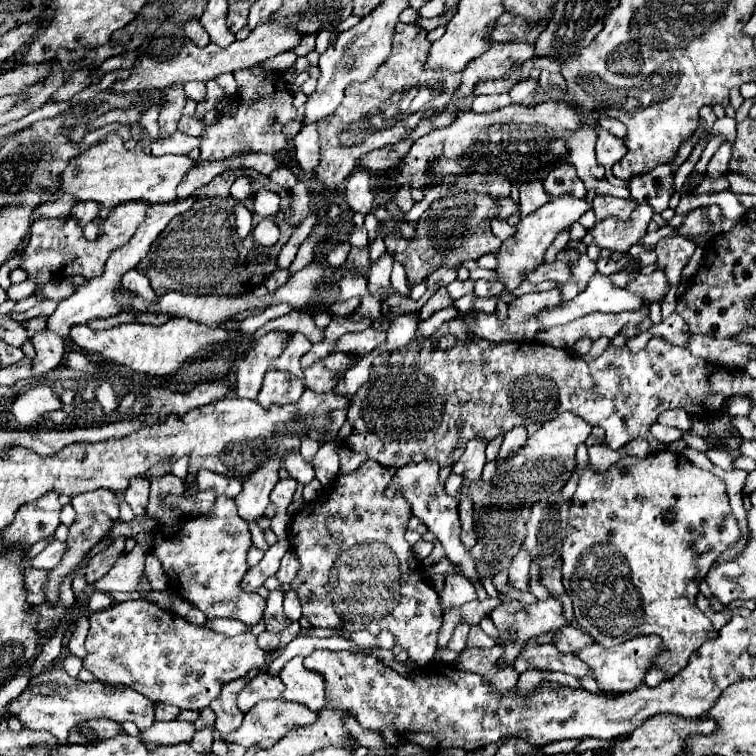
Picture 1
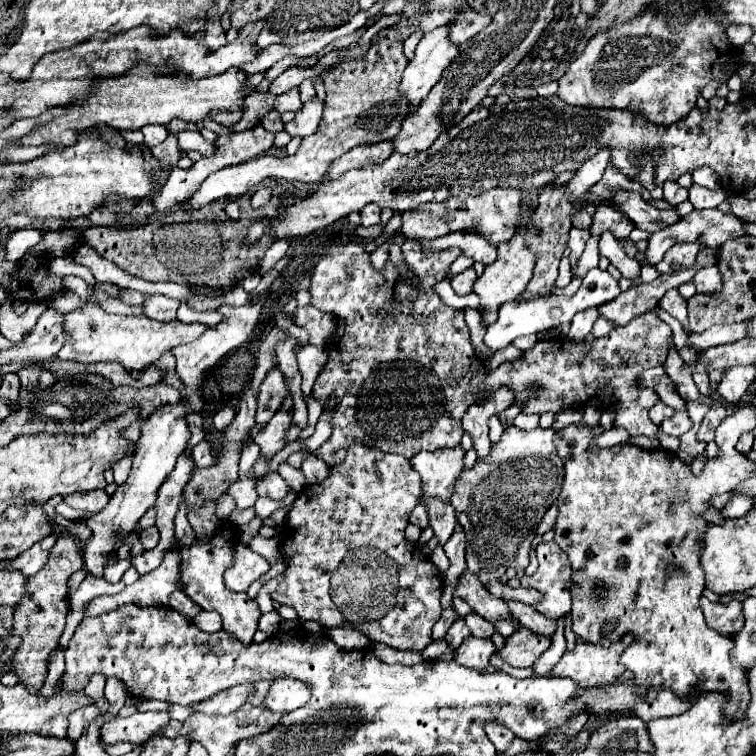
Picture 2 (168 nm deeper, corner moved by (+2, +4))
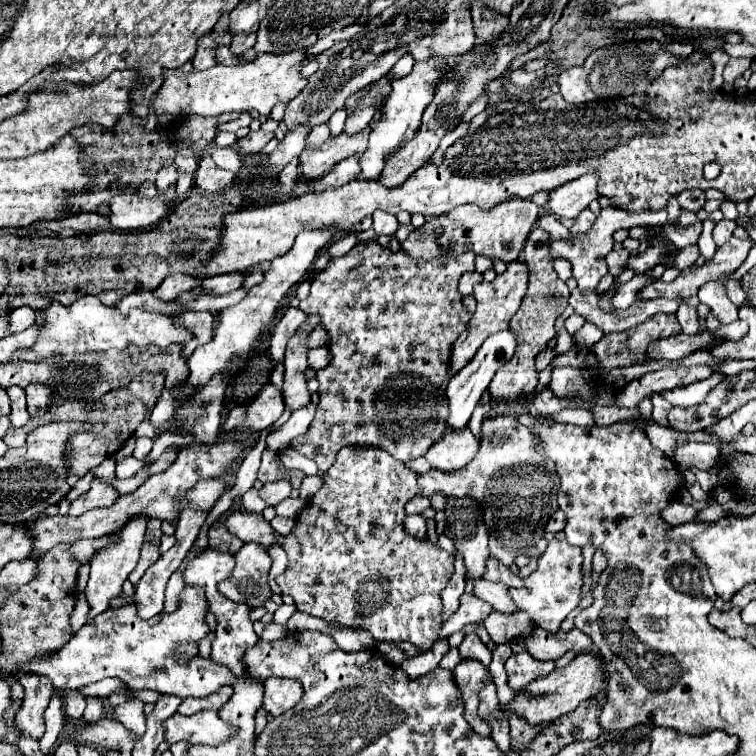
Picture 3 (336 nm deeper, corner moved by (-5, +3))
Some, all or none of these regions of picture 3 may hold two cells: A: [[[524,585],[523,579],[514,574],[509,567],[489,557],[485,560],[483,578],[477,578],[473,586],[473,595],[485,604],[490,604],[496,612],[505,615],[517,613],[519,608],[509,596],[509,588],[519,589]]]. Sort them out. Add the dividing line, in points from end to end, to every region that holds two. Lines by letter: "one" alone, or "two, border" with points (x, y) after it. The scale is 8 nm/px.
A: two, border (483, 578), (494, 582), (501, 581), (509, 587)

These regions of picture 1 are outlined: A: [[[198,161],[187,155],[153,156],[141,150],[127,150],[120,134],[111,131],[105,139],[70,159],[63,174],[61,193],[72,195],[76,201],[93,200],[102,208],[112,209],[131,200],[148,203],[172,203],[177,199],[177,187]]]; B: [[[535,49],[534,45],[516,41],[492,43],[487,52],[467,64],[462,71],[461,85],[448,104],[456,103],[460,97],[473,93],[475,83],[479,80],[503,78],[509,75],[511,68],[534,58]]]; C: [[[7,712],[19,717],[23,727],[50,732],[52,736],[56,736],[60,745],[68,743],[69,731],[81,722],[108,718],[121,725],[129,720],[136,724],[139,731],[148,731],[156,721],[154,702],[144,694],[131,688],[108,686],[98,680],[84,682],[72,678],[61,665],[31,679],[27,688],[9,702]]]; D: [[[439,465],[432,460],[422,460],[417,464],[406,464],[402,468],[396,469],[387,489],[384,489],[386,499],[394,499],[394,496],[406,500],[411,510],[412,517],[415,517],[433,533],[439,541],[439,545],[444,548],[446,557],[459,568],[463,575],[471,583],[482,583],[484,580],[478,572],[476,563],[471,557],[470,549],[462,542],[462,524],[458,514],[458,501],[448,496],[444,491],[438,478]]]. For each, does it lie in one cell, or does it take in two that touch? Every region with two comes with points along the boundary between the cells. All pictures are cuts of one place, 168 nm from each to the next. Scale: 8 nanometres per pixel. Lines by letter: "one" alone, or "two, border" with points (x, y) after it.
A: one
B: one
C: one
D: one

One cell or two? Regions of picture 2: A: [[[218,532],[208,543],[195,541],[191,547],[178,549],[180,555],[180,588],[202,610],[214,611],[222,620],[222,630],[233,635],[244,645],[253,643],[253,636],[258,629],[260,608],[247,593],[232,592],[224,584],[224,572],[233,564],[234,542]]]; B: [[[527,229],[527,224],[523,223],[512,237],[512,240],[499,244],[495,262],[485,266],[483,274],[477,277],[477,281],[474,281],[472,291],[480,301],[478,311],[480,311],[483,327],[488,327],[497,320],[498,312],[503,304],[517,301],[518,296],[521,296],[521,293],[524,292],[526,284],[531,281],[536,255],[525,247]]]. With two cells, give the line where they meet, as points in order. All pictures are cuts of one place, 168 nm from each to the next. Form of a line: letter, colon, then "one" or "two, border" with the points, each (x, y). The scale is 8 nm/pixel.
A: one
B: one

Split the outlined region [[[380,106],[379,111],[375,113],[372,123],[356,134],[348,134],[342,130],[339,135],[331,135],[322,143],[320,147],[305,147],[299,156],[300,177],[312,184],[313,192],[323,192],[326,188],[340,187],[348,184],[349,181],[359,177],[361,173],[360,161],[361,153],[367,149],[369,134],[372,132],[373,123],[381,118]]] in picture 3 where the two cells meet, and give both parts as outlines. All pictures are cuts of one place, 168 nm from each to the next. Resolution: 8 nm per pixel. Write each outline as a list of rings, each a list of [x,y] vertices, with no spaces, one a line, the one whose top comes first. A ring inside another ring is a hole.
[[[380,106],[379,111],[377,111],[373,117],[372,123],[359,133],[348,134],[342,130],[342,133],[339,133],[337,136],[331,135],[331,137],[329,137],[325,143],[322,143],[320,147],[305,147],[299,156],[300,177],[312,184],[313,181],[317,181],[320,177],[323,177],[323,175],[328,173],[328,171],[332,169],[332,166],[336,165],[339,161],[342,161],[347,157],[355,156],[355,154],[364,153],[367,149],[369,134],[372,132],[373,123],[381,118],[382,113],[380,111],[382,109],[383,106]]]
[[[355,154],[355,156],[339,161],[323,177],[313,181],[312,191],[323,192],[326,188],[335,188],[348,184],[349,181],[359,177],[361,173],[360,161],[361,154]]]

